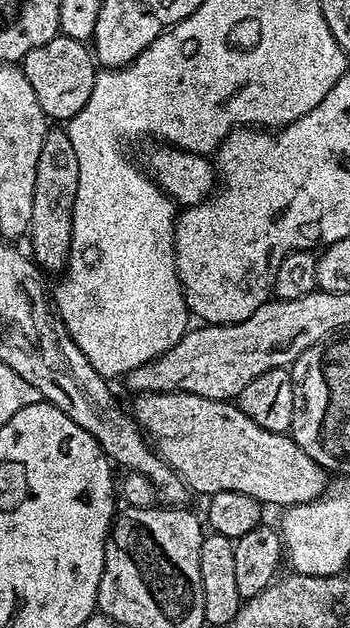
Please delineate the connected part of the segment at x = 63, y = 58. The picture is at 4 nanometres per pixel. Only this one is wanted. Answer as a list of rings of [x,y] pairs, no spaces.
[[[57,36],[46,44],[34,48],[22,60],[26,80],[34,88],[34,96],[38,96],[38,104],[42,104],[42,112],[49,120],[67,123],[82,108],[86,108],[86,100],[90,100],[90,92],[94,92],[94,80],[98,73],[98,63],[93,51],[85,43]]]

